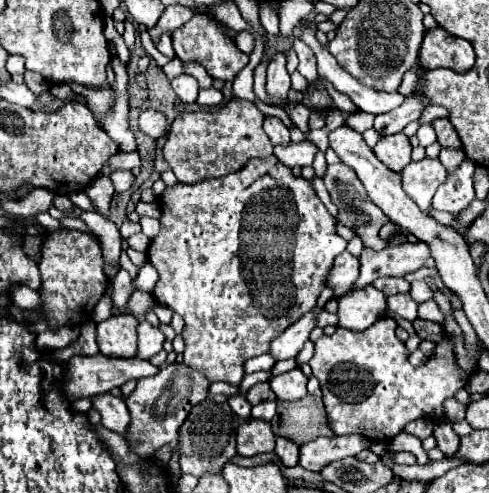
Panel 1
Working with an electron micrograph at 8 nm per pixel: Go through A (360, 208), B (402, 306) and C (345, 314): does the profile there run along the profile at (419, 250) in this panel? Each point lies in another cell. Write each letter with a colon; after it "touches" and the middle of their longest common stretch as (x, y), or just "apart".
A: touches (376, 250)
B: apart
C: touches (360, 289)

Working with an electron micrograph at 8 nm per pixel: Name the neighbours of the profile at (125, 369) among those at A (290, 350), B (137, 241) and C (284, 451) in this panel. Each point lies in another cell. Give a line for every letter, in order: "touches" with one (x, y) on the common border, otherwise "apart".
A: apart
B: apart
C: apart

